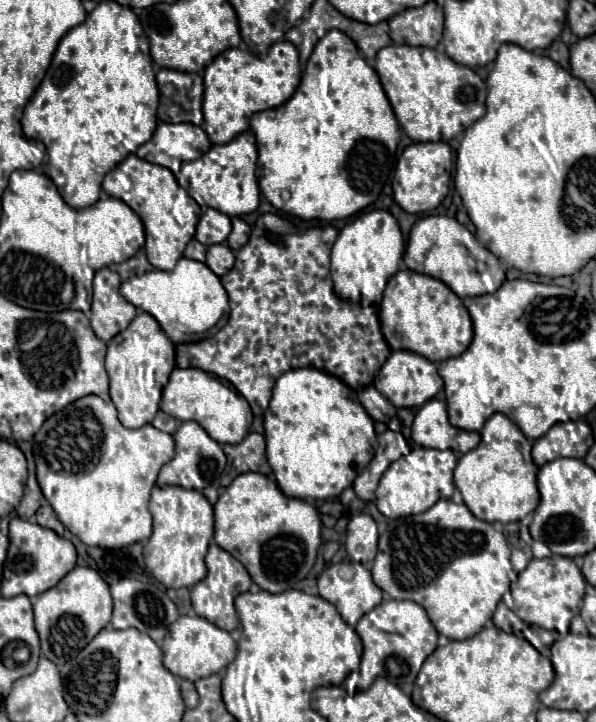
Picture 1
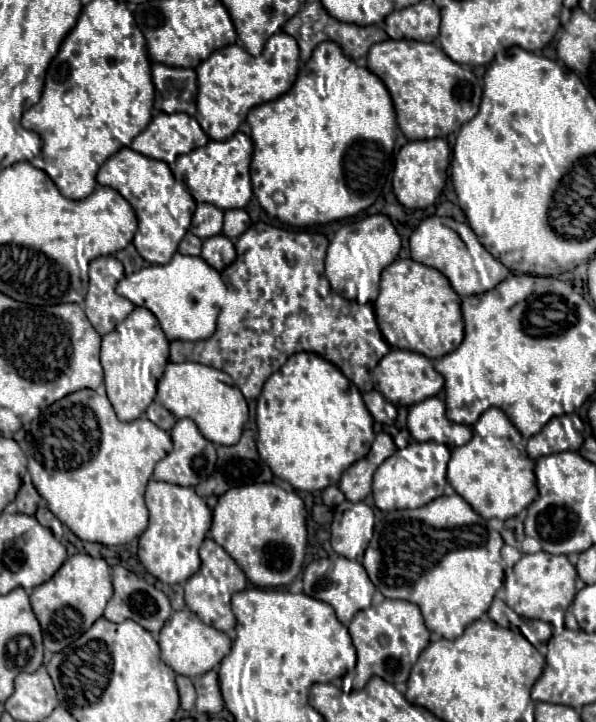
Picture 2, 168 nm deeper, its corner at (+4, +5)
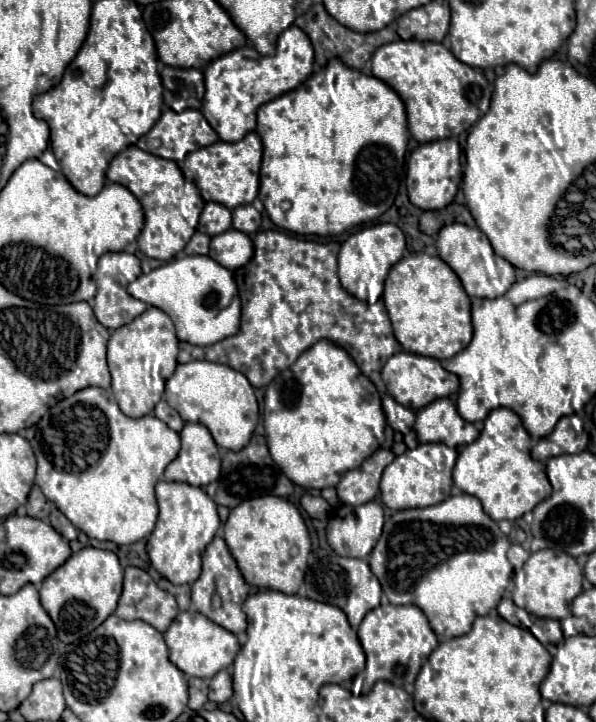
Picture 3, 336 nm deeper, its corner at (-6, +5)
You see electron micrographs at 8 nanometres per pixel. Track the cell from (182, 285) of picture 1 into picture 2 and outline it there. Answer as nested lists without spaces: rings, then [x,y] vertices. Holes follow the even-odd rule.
[[[175,254],[169,264],[152,264],[139,272],[125,276],[117,284],[117,292],[131,300],[135,306],[143,306],[155,314],[165,336],[169,340],[203,340],[211,332],[199,332],[199,316],[205,308],[215,308],[219,298],[225,296],[225,284],[215,268],[209,268],[199,256]]]

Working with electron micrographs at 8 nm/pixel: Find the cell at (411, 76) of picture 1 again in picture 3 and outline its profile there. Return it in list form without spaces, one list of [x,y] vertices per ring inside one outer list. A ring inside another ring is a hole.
[[[395,40],[379,46],[371,58],[373,76],[385,80],[405,102],[409,132],[417,142],[457,138],[489,110],[489,82],[477,70],[459,62],[443,44]]]

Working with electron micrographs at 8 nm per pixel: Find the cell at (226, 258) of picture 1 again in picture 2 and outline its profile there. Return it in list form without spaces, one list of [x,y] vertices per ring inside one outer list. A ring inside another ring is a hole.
[[[211,236],[207,240],[203,240],[203,250],[201,250],[201,258],[213,266],[217,272],[221,272],[225,266],[229,266],[235,260],[235,246],[233,242],[223,236]]]

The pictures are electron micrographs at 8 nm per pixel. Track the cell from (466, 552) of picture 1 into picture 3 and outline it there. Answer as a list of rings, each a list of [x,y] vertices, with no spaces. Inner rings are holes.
[[[461,494],[449,496],[435,506],[395,512],[383,526],[383,534],[369,556],[369,566],[391,604],[413,604],[421,608],[437,636],[455,638],[467,634],[477,616],[485,616],[497,608],[513,574],[507,550],[509,538],[483,512],[481,502],[471,494]]]

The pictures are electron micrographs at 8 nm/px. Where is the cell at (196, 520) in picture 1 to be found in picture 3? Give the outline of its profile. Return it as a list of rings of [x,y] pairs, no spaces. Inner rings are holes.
[[[161,480],[155,490],[159,502],[159,520],[147,538],[151,566],[171,584],[193,584],[201,572],[201,554],[221,526],[217,504],[205,494],[205,490],[191,484]]]

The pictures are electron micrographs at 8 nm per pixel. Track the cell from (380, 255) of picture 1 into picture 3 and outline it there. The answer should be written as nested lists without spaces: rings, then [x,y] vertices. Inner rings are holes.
[[[373,224],[353,232],[338,253],[337,274],[341,286],[355,298],[369,304],[376,303],[383,296],[383,282],[389,268],[401,260],[405,252],[405,236],[395,224]]]

